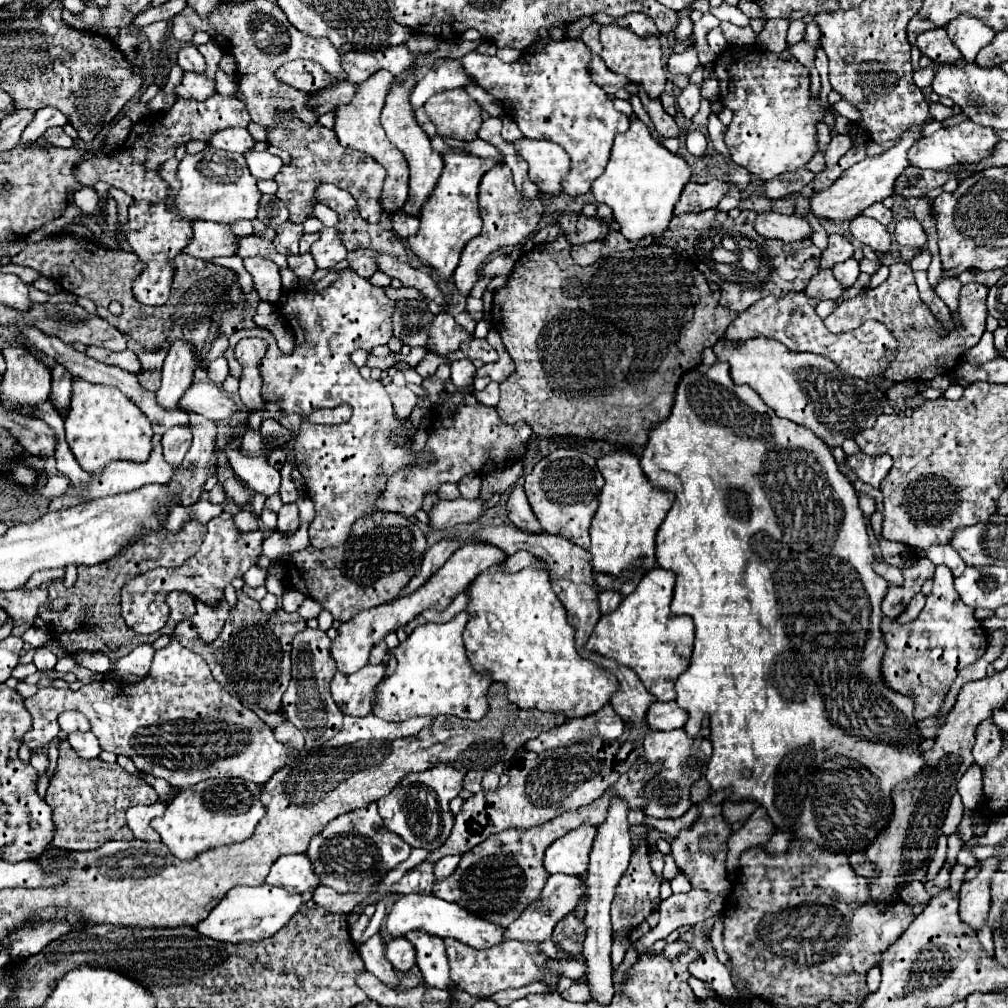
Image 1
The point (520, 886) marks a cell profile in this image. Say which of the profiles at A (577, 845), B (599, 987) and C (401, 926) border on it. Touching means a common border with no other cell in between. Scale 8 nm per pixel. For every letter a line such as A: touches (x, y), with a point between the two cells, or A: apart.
A: touches (558, 838)
B: touches (606, 811)
C: touches (468, 910)

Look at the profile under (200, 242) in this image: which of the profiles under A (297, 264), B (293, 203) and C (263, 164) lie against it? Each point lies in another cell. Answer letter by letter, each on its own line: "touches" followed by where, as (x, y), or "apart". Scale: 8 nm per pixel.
A: apart
B: apart
C: apart

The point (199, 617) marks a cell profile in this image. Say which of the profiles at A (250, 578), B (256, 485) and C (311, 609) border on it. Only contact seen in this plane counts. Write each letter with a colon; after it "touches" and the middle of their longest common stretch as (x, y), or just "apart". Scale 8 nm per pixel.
A: apart
B: apart
C: apart

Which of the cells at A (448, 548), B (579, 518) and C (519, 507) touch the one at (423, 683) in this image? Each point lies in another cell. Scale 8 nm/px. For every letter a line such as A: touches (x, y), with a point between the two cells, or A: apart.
A: apart
B: apart
C: apart

